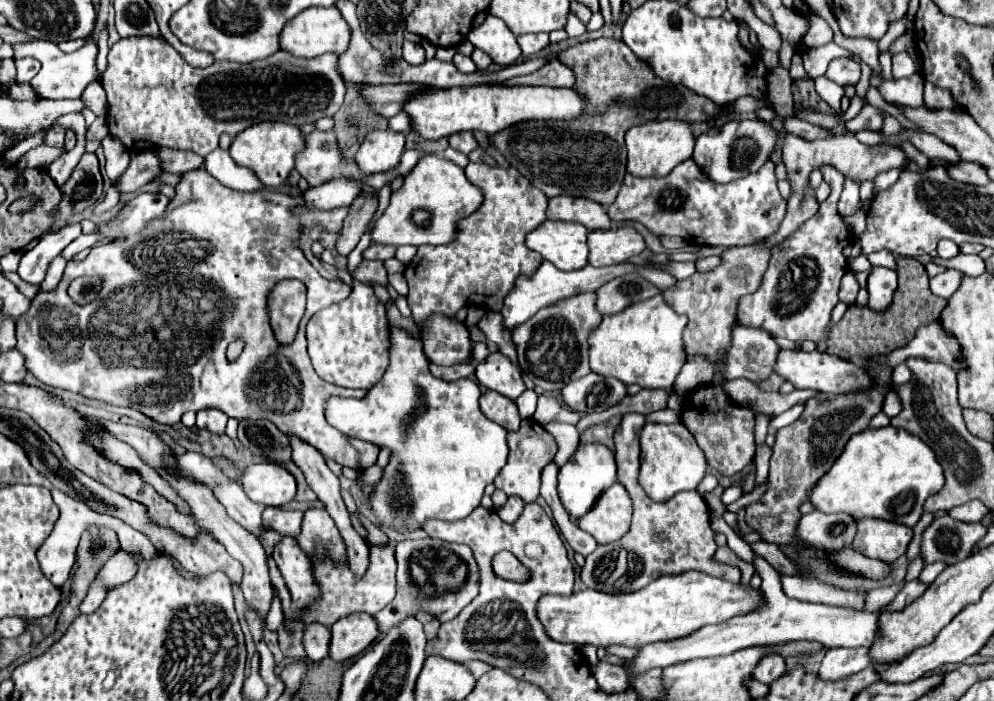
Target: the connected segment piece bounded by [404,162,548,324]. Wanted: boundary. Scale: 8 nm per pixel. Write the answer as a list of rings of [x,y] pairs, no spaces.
[[[470,162],[466,166],[466,178],[478,186],[482,190],[484,202],[480,204],[480,208],[470,214],[468,218],[460,220],[456,226],[456,238],[446,244],[446,246],[418,246],[416,256],[412,258],[412,262],[406,266],[404,276],[408,280],[410,292],[408,292],[408,304],[412,310],[412,316],[416,320],[416,324],[426,322],[432,314],[444,314],[452,318],[452,312],[458,312],[460,308],[464,308],[466,304],[476,304],[480,302],[482,306],[486,306],[492,312],[500,312],[502,310],[502,300],[504,296],[514,288],[518,276],[532,276],[542,262],[542,256],[528,250],[524,246],[524,236],[534,230],[540,222],[546,220],[546,204],[548,198],[530,186],[530,182],[520,176],[520,172],[516,168],[492,168],[488,164],[474,164]]]

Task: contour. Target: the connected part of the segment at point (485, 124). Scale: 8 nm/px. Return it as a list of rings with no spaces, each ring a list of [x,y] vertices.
[[[464,86],[426,90],[408,100],[404,112],[412,116],[412,128],[428,140],[452,136],[464,130],[482,130],[496,134],[512,124],[524,120],[574,120],[584,114],[586,98],[574,88],[550,88],[550,86]]]

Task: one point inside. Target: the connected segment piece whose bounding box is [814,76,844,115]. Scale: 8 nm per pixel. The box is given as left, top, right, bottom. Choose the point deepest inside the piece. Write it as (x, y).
(826, 88)

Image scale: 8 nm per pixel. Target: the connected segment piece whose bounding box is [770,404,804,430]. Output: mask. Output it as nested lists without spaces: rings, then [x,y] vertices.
[[[794,404],[788,412],[784,412],[784,414],[780,414],[780,416],[774,416],[772,422],[770,422],[770,428],[772,428],[772,430],[778,430],[778,428],[782,428],[782,426],[792,424],[792,422],[802,414],[802,410],[804,410],[804,404]]]

